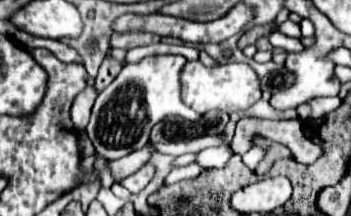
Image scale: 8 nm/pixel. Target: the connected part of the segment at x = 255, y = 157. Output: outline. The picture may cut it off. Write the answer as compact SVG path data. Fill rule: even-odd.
M252 147L248 153L242 155L242 159L244 159L244 163L246 163L250 169L256 169L258 161L262 159L262 155L264 155L264 149L260 149L260 147Z

